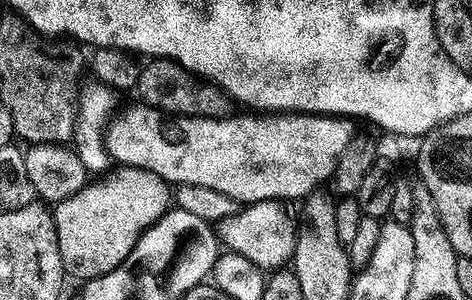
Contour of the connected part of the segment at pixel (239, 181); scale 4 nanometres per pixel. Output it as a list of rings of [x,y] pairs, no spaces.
[[[147,105],[135,106],[128,108],[124,113],[122,111],[108,133],[109,152],[115,158],[117,156],[120,160],[124,161],[122,163],[125,168],[135,167],[138,170],[149,170],[150,173],[157,174],[158,177],[164,179],[169,185],[176,185],[178,183],[177,185],[183,185],[184,187],[205,186],[206,189],[217,190],[218,193],[227,195],[227,197],[232,198],[239,205],[261,203],[262,201],[270,201],[271,199],[277,201],[289,201],[288,199],[304,201],[320,187],[319,183],[327,184],[332,176],[336,174],[340,159],[353,146],[354,140],[352,138],[356,135],[357,127],[357,124],[348,117],[338,115],[305,115],[303,113],[282,113],[269,117],[265,117],[260,113],[240,113],[244,115],[233,113],[227,119],[193,119],[191,117],[184,117],[177,121],[172,117],[165,118],[154,107]]]

